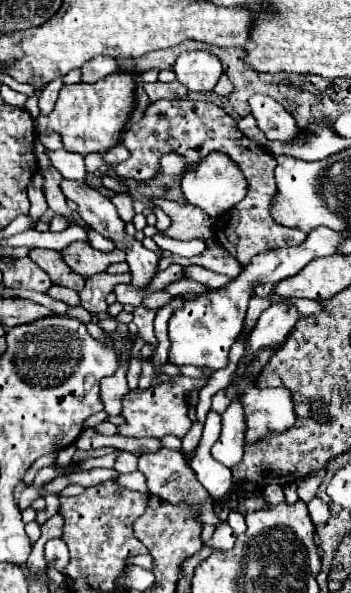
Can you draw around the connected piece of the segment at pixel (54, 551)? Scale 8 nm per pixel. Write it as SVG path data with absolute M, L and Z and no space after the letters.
M48 540L44 546L44 558L50 568L56 568L58 572L62 572L70 564L68 546L62 540Z

